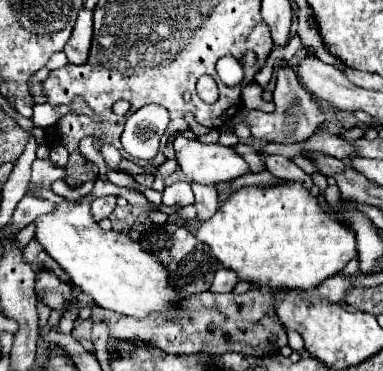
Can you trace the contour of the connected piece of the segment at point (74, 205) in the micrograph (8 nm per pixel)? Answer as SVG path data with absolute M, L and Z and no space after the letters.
M86 194L78 200L64 200L56 204L52 212L38 216L34 224L36 224L36 240L40 242L40 246L46 250L48 256L52 256L60 264L60 268L68 274L70 282L78 286L86 296L90 296L94 304L98 304L100 308L134 318L142 318L154 310L168 310L172 304L178 302L178 292L168 284L168 274L164 266L152 254L144 252L138 242L130 240L126 232L104 232L92 218L90 212L92 200L94 200L92 194Z

